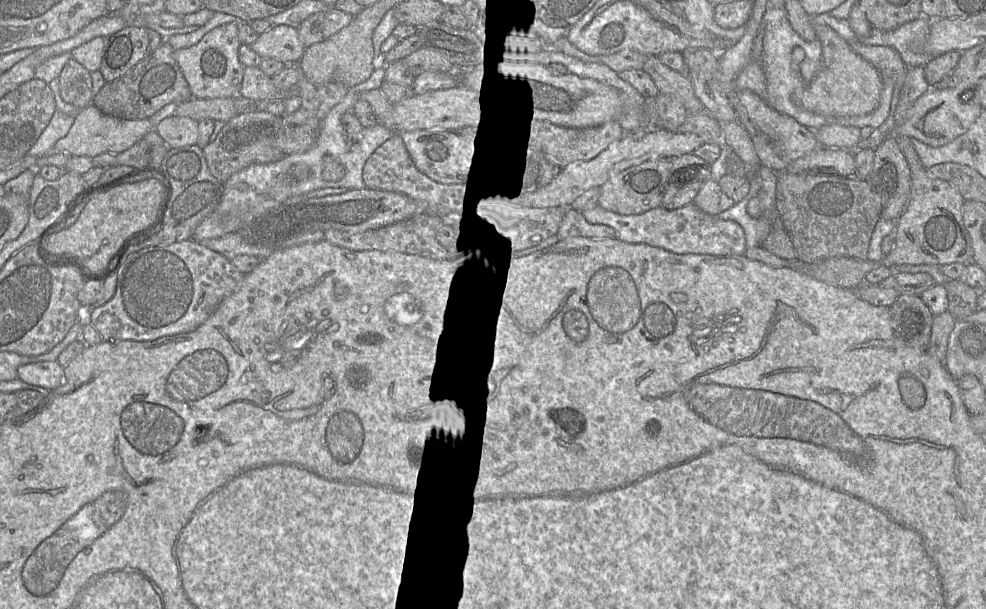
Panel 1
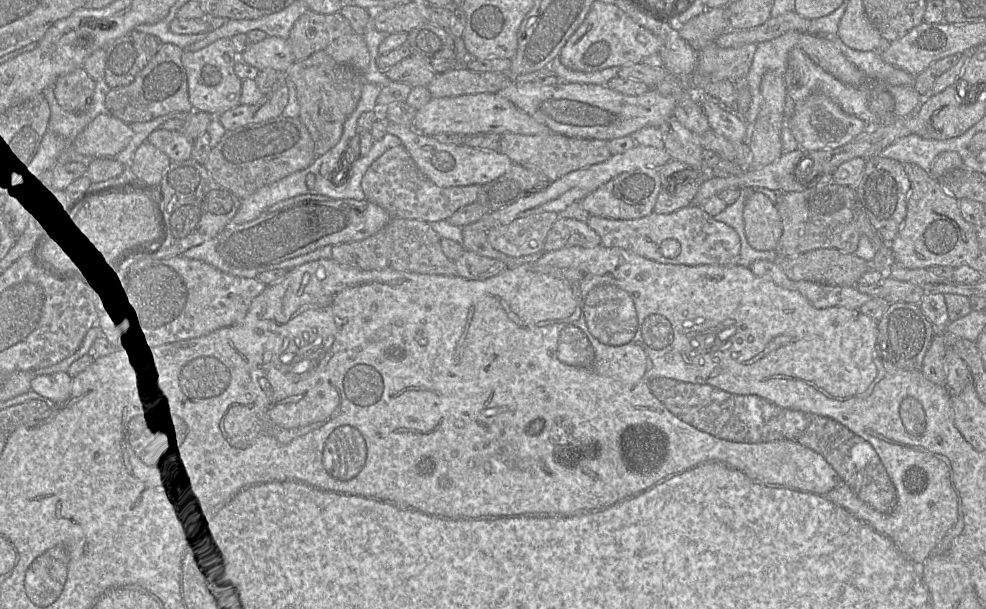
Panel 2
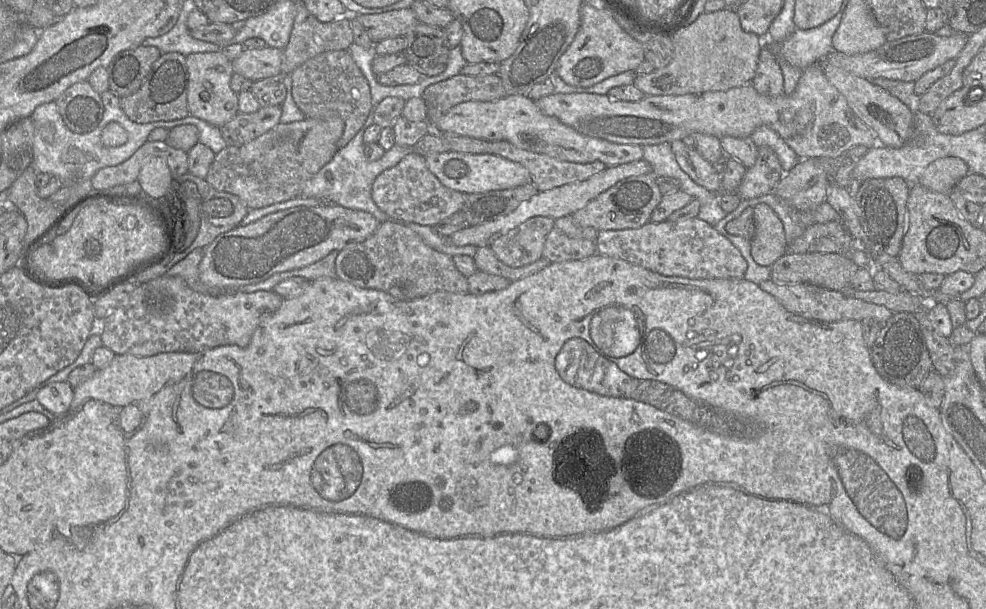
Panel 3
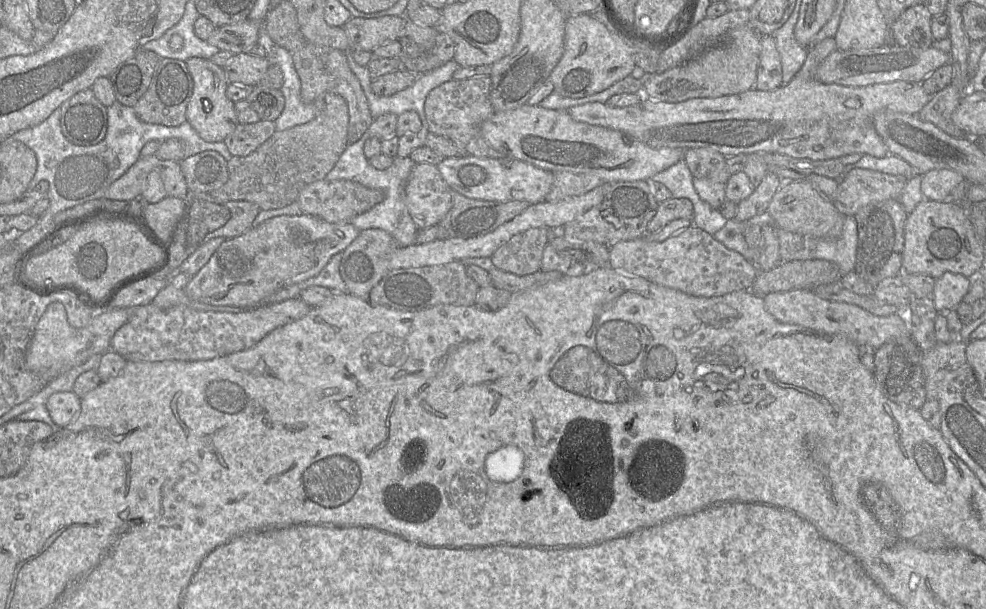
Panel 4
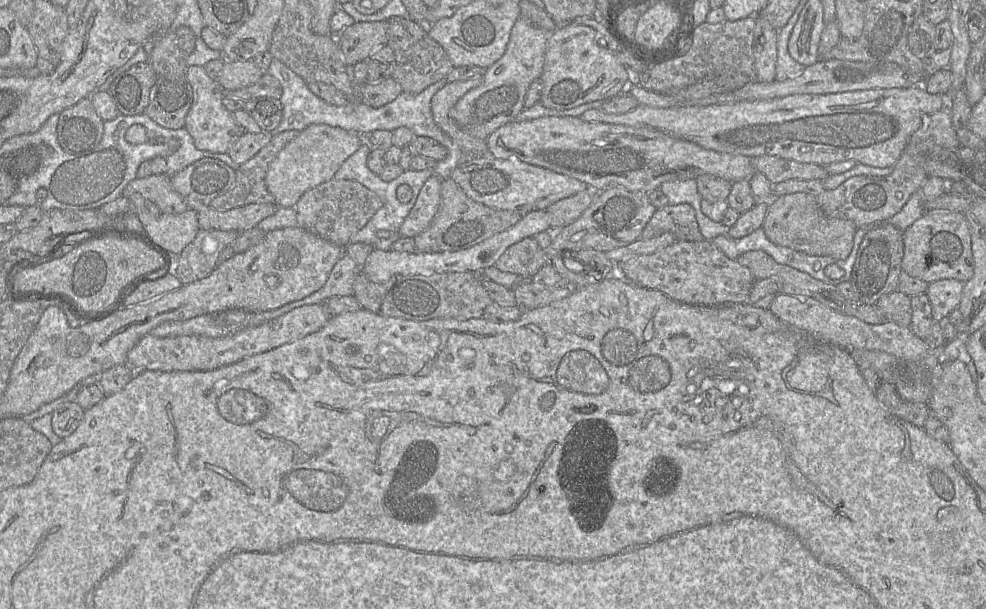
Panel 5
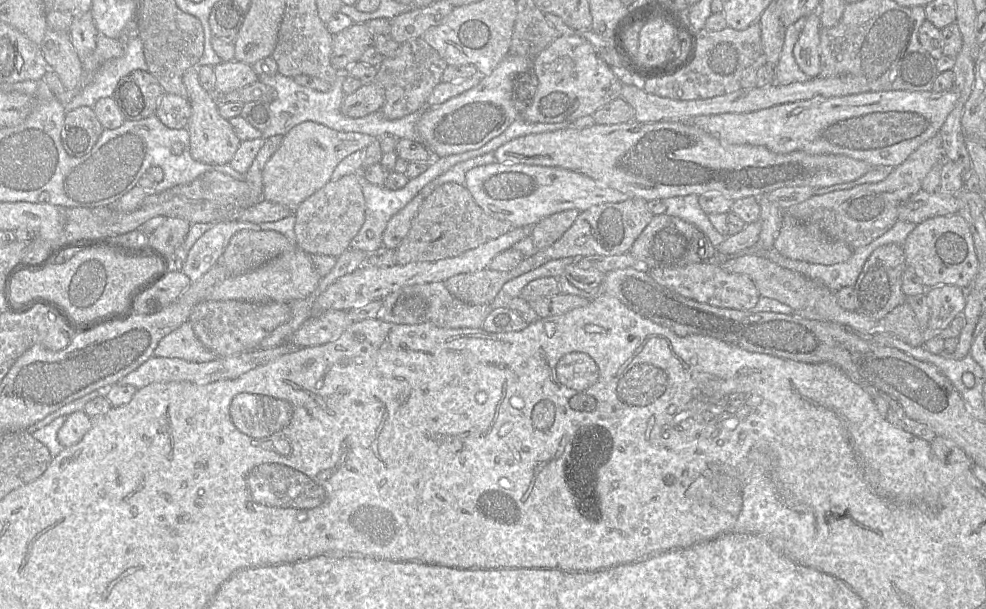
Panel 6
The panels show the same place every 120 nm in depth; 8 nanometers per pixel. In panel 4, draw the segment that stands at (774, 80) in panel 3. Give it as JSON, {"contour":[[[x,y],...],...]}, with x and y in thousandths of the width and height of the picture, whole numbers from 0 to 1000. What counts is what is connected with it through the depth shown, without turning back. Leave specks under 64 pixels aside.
{"contour":[[[783,57],[772,59],[772,84],[765,144],[783,149],[793,141],[793,108]]]}

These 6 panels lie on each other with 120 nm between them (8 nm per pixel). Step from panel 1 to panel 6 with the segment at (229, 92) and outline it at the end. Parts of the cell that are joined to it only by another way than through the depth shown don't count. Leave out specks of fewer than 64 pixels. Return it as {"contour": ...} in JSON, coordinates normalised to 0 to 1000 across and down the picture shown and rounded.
{"contour":[[[200,110],[191,112],[185,126],[195,177],[190,212],[193,230],[193,255],[204,268],[211,271],[232,269],[243,240],[243,228],[239,223],[232,197],[222,187],[221,172],[202,135]]]}

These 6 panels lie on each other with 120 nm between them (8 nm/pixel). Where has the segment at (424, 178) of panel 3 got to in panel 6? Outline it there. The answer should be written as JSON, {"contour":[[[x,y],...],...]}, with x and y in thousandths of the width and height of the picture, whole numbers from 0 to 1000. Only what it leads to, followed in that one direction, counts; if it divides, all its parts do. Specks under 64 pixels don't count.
{"contour":[[[424,317],[409,343],[402,350],[394,365],[388,383],[388,402],[402,409],[414,384],[419,360],[430,332],[430,323]]]}

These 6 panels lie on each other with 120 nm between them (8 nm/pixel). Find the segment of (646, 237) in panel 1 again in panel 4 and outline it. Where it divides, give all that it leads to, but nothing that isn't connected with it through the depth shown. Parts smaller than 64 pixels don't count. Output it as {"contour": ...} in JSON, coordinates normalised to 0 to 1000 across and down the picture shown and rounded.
{"contour":[[[703,368],[671,397],[659,396],[654,386],[628,396],[618,406],[617,437],[701,486],[715,489],[760,476],[769,450],[768,438],[752,417],[736,407],[721,384]]]}

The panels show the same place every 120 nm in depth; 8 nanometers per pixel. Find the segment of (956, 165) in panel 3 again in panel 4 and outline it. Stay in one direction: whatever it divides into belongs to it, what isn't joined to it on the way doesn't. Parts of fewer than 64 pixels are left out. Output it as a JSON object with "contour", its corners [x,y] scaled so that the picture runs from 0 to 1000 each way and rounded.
{"contour":[[[965,278],[943,279],[934,292],[934,315],[937,327],[958,330],[966,312],[978,296],[977,289]]]}

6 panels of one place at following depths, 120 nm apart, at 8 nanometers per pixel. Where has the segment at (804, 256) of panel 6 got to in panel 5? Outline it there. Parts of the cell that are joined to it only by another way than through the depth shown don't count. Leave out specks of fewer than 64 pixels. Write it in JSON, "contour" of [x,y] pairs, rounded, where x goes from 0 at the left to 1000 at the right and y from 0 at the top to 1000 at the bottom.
{"contour":[[[815,315],[784,323],[773,374],[785,401],[825,420],[858,425],[863,415],[868,379],[867,368],[858,360],[838,353],[830,338],[828,323]]]}

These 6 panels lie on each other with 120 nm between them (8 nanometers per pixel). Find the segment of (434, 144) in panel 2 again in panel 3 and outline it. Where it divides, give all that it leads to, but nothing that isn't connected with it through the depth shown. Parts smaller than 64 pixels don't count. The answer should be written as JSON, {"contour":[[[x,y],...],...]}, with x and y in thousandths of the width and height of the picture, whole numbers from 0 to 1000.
{"contour":[[[453,248],[438,250],[430,259],[435,279],[450,305],[471,319],[510,312],[539,297],[538,284],[530,271],[502,253]]]}

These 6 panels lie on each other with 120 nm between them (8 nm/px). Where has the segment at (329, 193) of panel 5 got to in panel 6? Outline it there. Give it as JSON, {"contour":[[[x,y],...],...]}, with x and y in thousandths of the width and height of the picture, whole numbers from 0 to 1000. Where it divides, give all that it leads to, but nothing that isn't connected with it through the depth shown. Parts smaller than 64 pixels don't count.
{"contour":[[[361,286],[335,296],[331,304],[304,333],[299,343],[300,402],[309,414],[345,420],[355,407],[356,394],[370,363],[371,332]]]}

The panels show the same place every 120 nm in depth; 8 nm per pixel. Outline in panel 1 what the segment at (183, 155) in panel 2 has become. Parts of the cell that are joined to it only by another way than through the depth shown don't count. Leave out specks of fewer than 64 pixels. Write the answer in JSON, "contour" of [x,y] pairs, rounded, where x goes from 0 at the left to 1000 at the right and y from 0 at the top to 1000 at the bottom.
{"contour":[[[174,189],[165,195],[158,207],[158,217],[171,243],[193,240],[200,235],[201,202],[192,192]]]}

